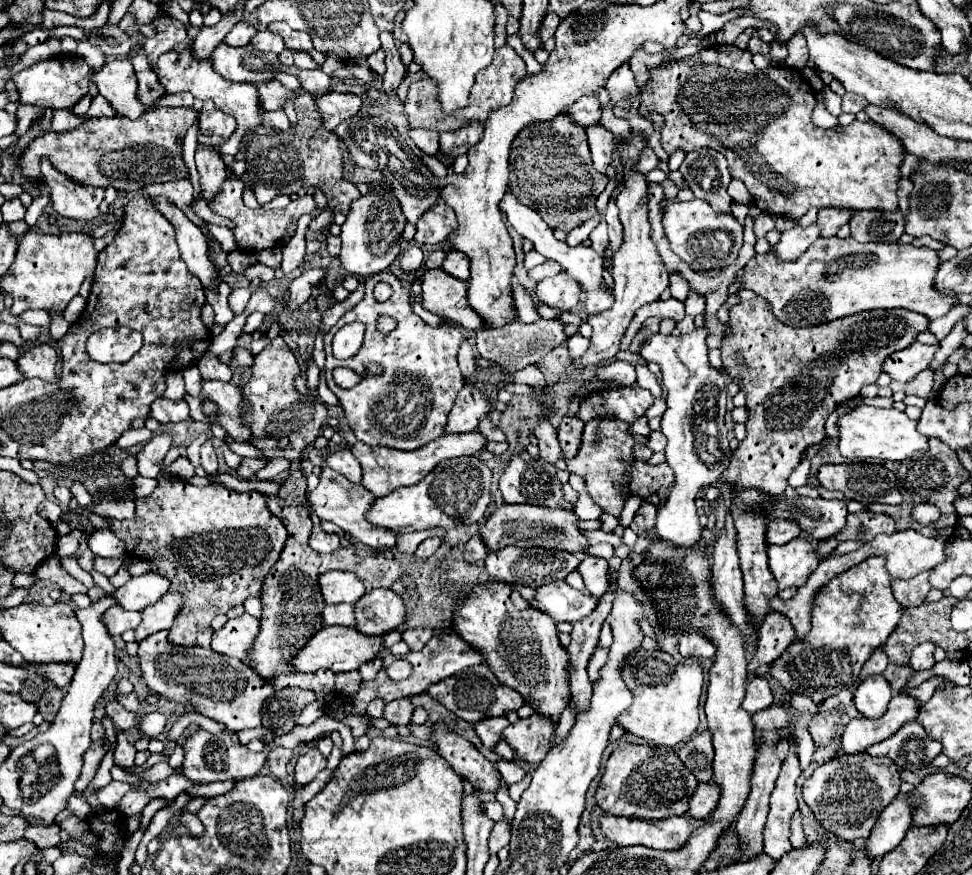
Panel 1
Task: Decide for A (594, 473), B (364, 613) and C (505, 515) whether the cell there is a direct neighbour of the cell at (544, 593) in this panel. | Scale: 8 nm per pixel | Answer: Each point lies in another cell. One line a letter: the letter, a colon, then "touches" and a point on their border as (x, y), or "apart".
A: apart
B: apart
C: apart

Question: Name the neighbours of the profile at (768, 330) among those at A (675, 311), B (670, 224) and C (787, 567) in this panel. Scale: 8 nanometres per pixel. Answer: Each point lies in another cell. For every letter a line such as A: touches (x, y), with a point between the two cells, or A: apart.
A: apart
B: apart
C: touches (770, 569)

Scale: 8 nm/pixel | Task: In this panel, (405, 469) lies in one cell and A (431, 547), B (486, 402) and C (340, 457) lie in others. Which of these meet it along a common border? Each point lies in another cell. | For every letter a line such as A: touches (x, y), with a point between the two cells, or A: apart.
A: apart
B: touches (461, 432)
C: touches (358, 461)

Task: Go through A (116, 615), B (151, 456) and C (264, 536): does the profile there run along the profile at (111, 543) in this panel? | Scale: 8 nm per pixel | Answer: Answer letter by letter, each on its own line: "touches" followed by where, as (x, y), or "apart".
A: apart
B: apart
C: touches (122, 541)

